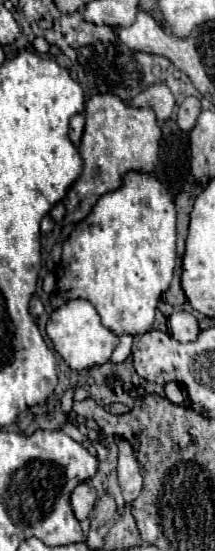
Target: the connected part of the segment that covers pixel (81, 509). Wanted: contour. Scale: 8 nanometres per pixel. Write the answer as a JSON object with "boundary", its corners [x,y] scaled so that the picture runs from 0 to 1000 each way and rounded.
{"boundary":[[[372,877],[335,891],[335,927],[363,946],[391,946],[419,935],[419,927],[437,924],[437,913],[447,913],[447,887],[419,884],[409,877]]]}

